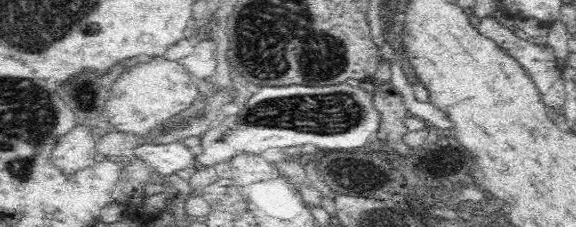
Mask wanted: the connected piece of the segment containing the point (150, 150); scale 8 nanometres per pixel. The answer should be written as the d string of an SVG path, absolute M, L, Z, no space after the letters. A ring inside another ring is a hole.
M182 141L163 143L163 145L144 144L134 149L133 153L141 156L149 166L153 166L157 175L176 173L183 168L192 170L195 165L191 149Z

